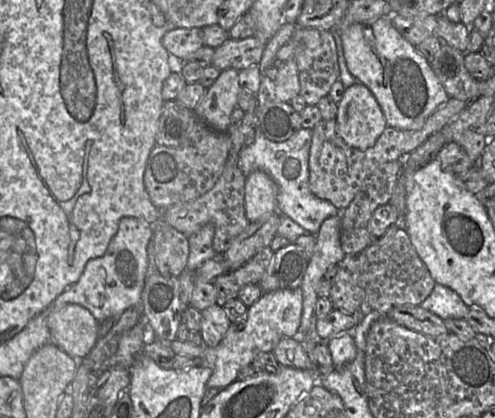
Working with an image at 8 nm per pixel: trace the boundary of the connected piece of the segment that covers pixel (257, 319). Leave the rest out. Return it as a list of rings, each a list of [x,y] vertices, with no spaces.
[[[300,287],[266,292],[247,308],[241,320],[231,323],[224,338],[216,347],[197,346],[181,340],[171,341],[169,346],[175,354],[201,358],[202,366],[212,369],[207,388],[224,389],[234,383],[239,371],[251,365],[259,354],[272,352],[283,338],[292,338],[296,335],[301,323],[302,308],[303,297]]]

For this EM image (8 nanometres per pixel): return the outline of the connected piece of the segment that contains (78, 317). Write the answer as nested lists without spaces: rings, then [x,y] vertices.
[[[65,304],[48,318],[51,342],[72,358],[84,358],[98,340],[99,322],[79,304]]]

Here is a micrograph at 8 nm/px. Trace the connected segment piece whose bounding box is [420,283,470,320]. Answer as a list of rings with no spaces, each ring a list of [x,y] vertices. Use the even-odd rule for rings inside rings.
[[[437,283],[420,306],[442,320],[449,318],[465,319],[470,309],[456,292]]]

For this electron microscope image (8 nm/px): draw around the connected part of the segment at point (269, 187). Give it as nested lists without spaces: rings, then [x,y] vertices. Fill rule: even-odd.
[[[256,170],[245,179],[245,214],[249,222],[276,212],[278,186],[265,172]]]

